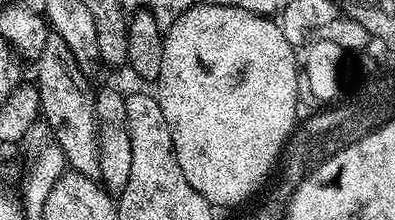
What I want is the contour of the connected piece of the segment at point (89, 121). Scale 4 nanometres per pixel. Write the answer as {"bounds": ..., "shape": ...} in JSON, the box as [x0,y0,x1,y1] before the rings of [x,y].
{"bounds":[34,33,99,179],"shape":[[[49,33],[46,48],[42,56],[34,63],[36,70],[35,85],[40,91],[40,113],[43,121],[47,123],[61,152],[68,170],[76,170],[87,178],[99,179],[98,168],[98,136],[96,135],[96,103],[93,91],[80,86],[82,67],[74,60],[74,52],[66,45],[62,36]]]}

